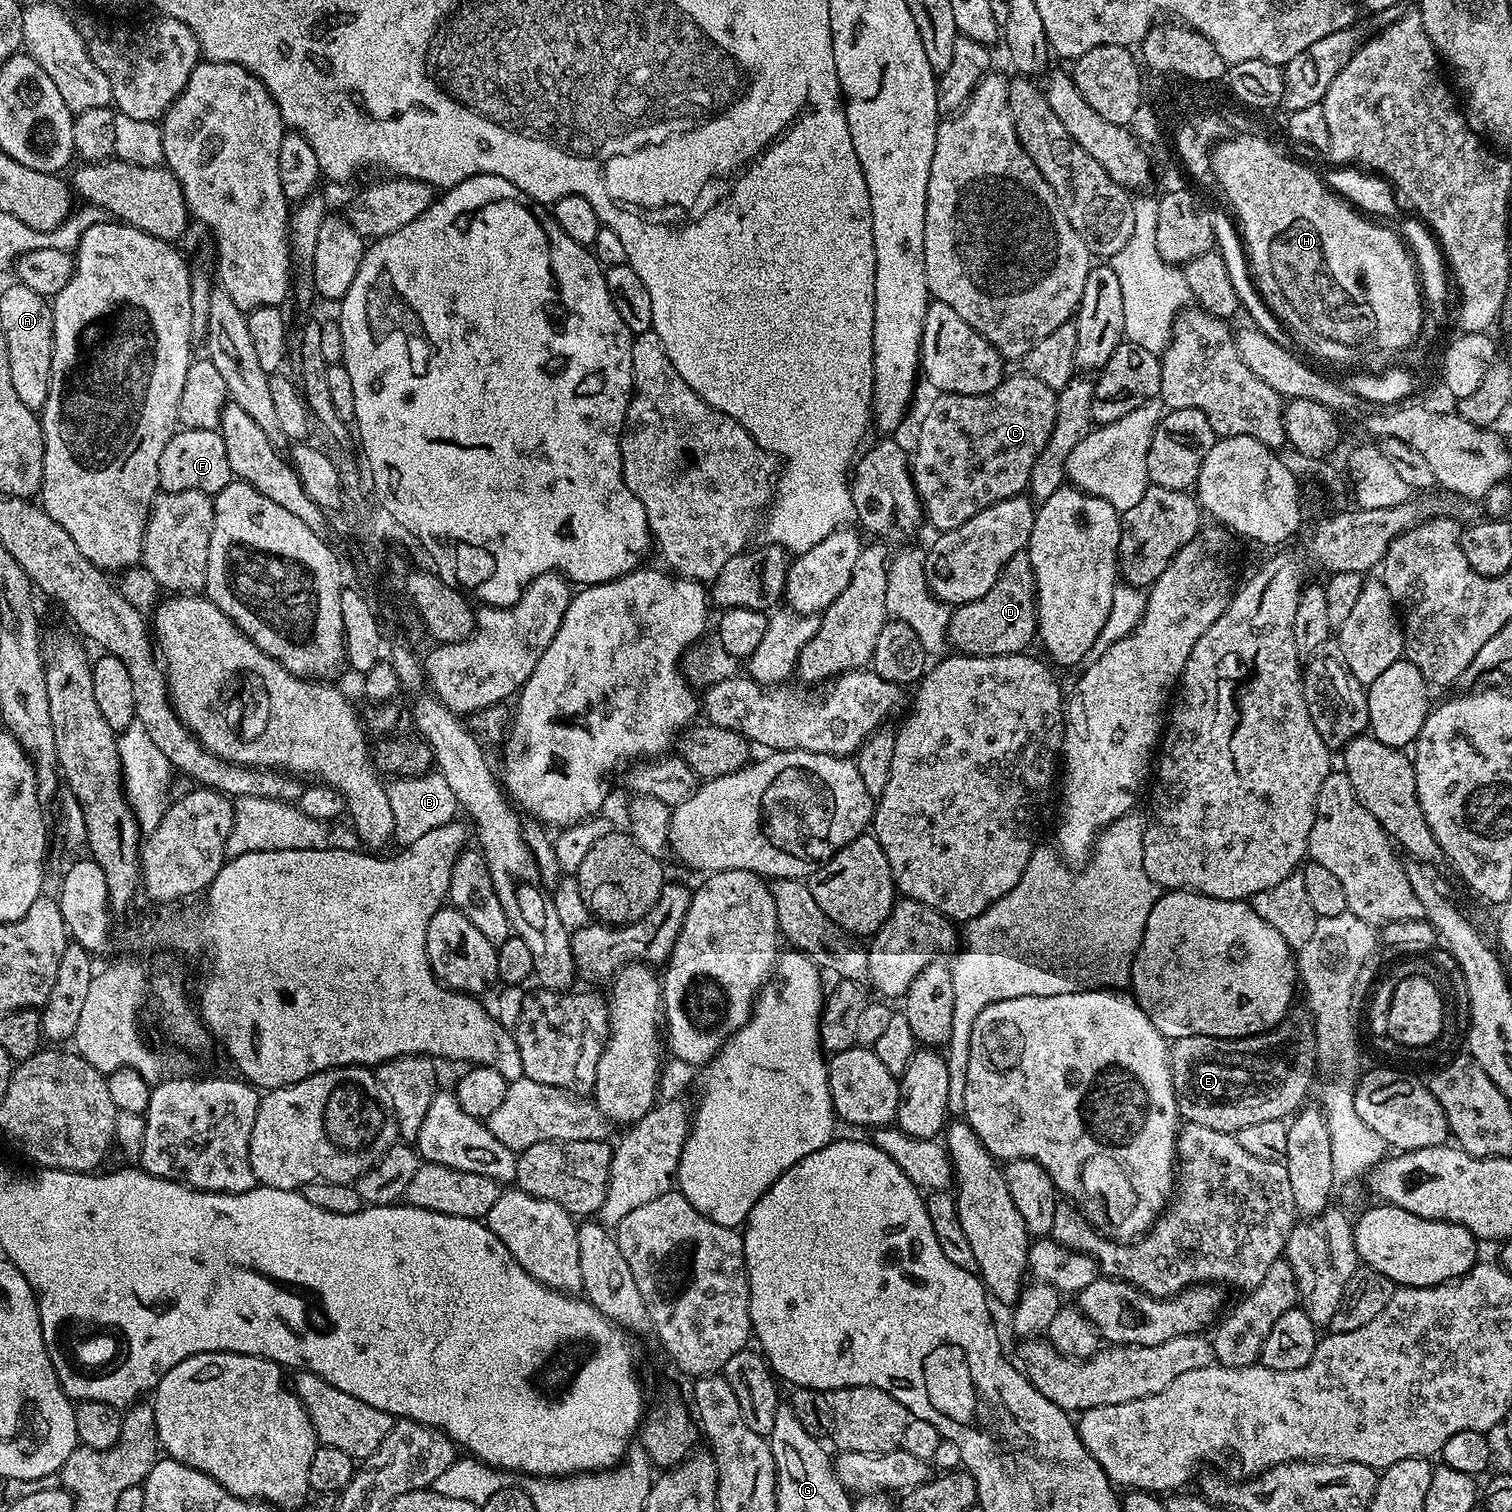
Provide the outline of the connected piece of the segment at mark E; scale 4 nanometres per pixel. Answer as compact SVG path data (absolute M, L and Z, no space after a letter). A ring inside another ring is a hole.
M1296 1006L1271 1032L1237 1040L1178 1038L1171 1041L1168 1057L1181 1117L1189 1124L1235 1134L1256 1122L1287 1121L1300 1111L1316 1076L1316 1026L1307 1007Z

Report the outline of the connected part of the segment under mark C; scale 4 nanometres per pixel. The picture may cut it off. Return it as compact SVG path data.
M1023 374L1015 375L1005 375L1000 385L986 394L967 396L966 394L949 392L937 395L935 397L937 400L929 406L928 413L920 420L920 429L916 432L916 453L913 451L910 456L910 471L916 493L920 495L923 515L926 517L927 523L929 520L936 527L935 531L937 533L949 532L958 526L962 526L962 522L974 518L974 514L978 514L1006 498L1021 495L1028 487L1028 479L1030 478L1030 470L1034 466L1034 458L1046 446L1046 438L1050 438L1050 434L1054 430L1054 418L1058 414L1058 406L1056 405L1057 389L1046 386L1046 382L1038 382L1038 378L1030 378Z

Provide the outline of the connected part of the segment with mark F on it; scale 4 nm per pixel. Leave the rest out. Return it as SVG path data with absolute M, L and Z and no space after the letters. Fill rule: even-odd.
M181 427L166 442L166 450L162 450L162 458L158 458L158 482L160 492L181 492L182 490L198 490L210 497L215 497L233 480L230 461L226 459L226 442L222 442L219 431L194 430Z

